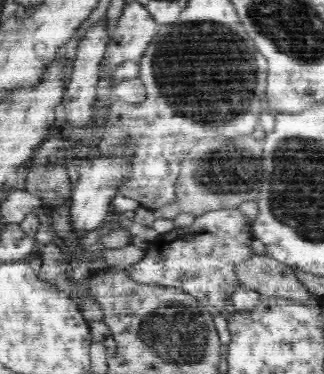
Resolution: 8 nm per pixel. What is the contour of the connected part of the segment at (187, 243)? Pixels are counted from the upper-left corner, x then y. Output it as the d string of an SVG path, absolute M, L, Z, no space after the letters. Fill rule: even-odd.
M238 207L234 208L213 208L212 211L202 212L196 216L193 224L188 227L172 229L170 232L160 234L150 242L150 249L145 249L145 256L138 265L128 269L132 280L146 285L163 285L166 287L178 287L184 292L193 295L213 316L228 303L236 290L242 287L236 276L236 264L243 263L252 257L254 252L250 244L255 239L254 225L250 224L248 216Z

